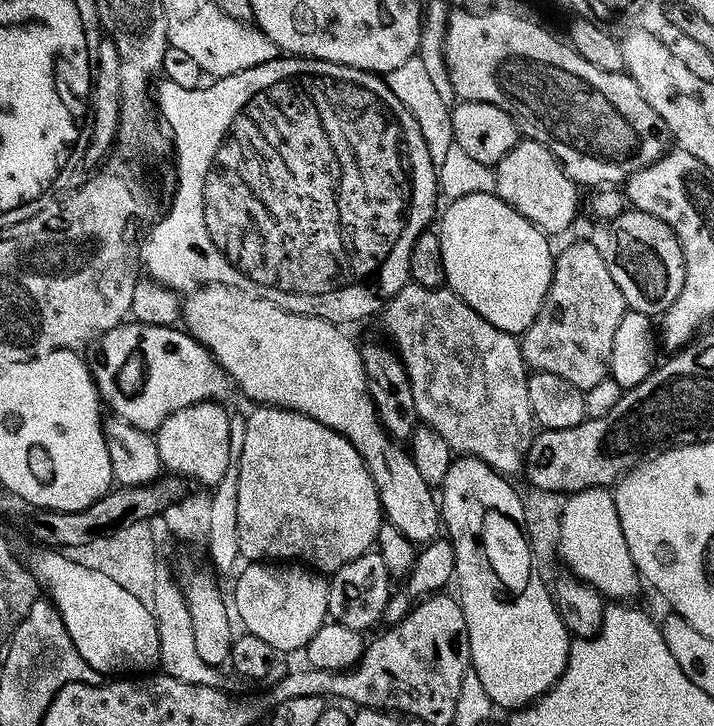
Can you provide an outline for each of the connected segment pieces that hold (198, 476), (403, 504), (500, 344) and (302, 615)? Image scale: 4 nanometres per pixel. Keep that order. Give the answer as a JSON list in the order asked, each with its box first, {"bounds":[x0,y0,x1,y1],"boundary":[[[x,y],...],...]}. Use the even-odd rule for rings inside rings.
[{"bounds":[154,400,234,486],"boundary":[[[203,400],[202,402],[198,402],[194,406],[186,406],[182,410],[174,410],[167,416],[166,419],[162,422],[162,426],[157,428],[154,437],[156,439],[156,444],[158,448],[158,458],[161,460],[163,467],[167,469],[171,475],[181,476],[184,480],[188,482],[193,482],[193,480],[197,480],[200,484],[209,484],[209,486],[215,486],[219,483],[223,476],[227,474],[227,467],[234,463],[234,440],[232,444],[232,424],[228,421],[228,412],[224,409],[225,405],[223,403],[214,401],[214,400]]]},{"bounds":[182,282,442,546],"boundary":[[[228,282],[205,284],[208,284],[205,288],[197,286],[183,297],[182,324],[195,340],[212,351],[214,359],[227,372],[229,381],[235,387],[237,384],[250,399],[257,400],[257,405],[301,412],[345,436],[363,458],[371,483],[372,480],[376,483],[376,492],[380,495],[378,504],[387,521],[417,546],[437,539],[442,532],[442,517],[433,485],[428,484],[422,474],[418,474],[418,466],[414,466],[411,451],[393,440],[384,429],[384,423],[376,413],[376,404],[368,389],[368,375],[364,369],[361,349],[358,344],[356,348],[355,342],[344,333],[347,331],[330,320],[288,312],[274,302],[261,300],[243,287],[231,288],[231,283]]]},{"bounds":[383,282,534,474],"boundary":[[[409,282],[405,284],[403,290],[387,301],[386,307],[383,309],[384,324],[388,327],[388,332],[392,335],[391,343],[394,345],[395,351],[398,353],[400,361],[404,364],[404,369],[408,371],[410,378],[410,386],[414,390],[414,406],[416,407],[417,417],[425,425],[433,428],[438,434],[442,434],[442,438],[446,438],[449,448],[453,453],[463,454],[465,456],[479,456],[495,472],[501,474],[513,474],[525,467],[526,457],[528,455],[528,447],[532,444],[534,435],[534,421],[532,419],[532,407],[530,406],[530,398],[528,397],[528,377],[529,369],[524,363],[524,355],[520,352],[520,340],[511,332],[503,332],[498,330],[498,326],[494,326],[490,322],[486,322],[486,318],[482,318],[475,312],[465,300],[460,299],[451,288],[441,286],[439,288],[427,288],[422,284]]]},{"bounds":[234,562,329,653],"boundary":[[[250,562],[236,580],[234,612],[244,623],[243,631],[270,642],[277,653],[307,649],[310,638],[329,619],[328,580],[300,564]]]}]

